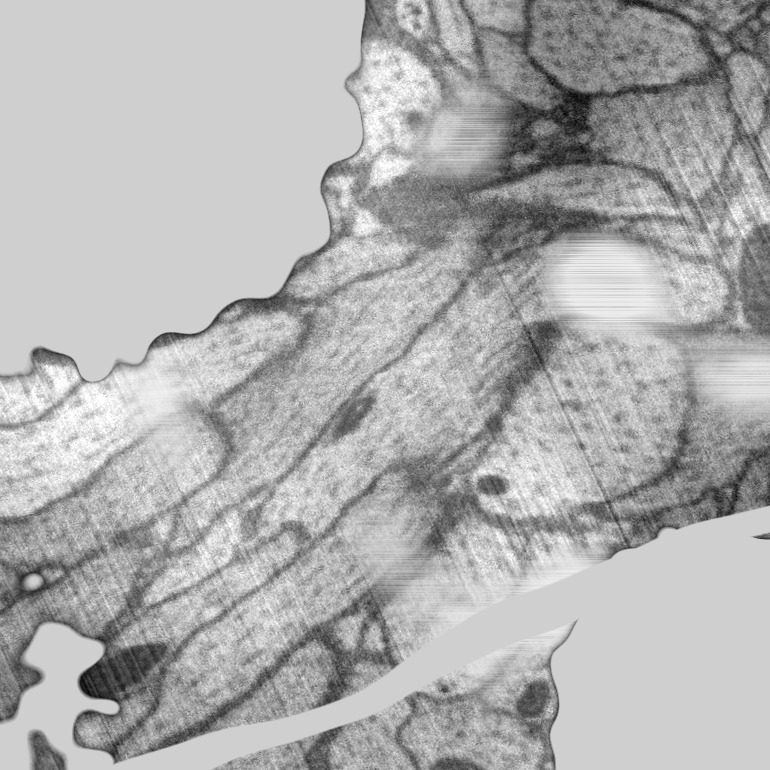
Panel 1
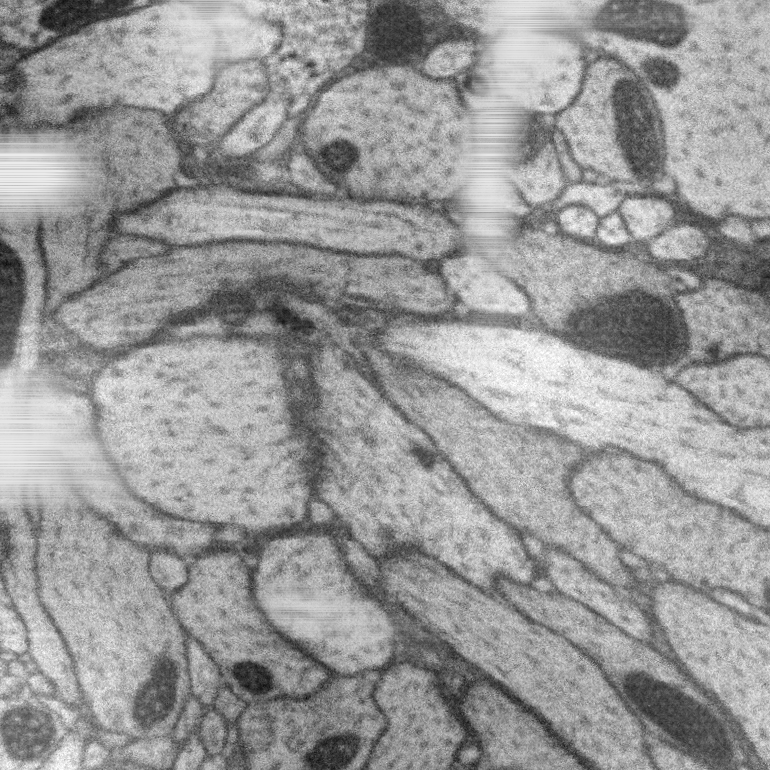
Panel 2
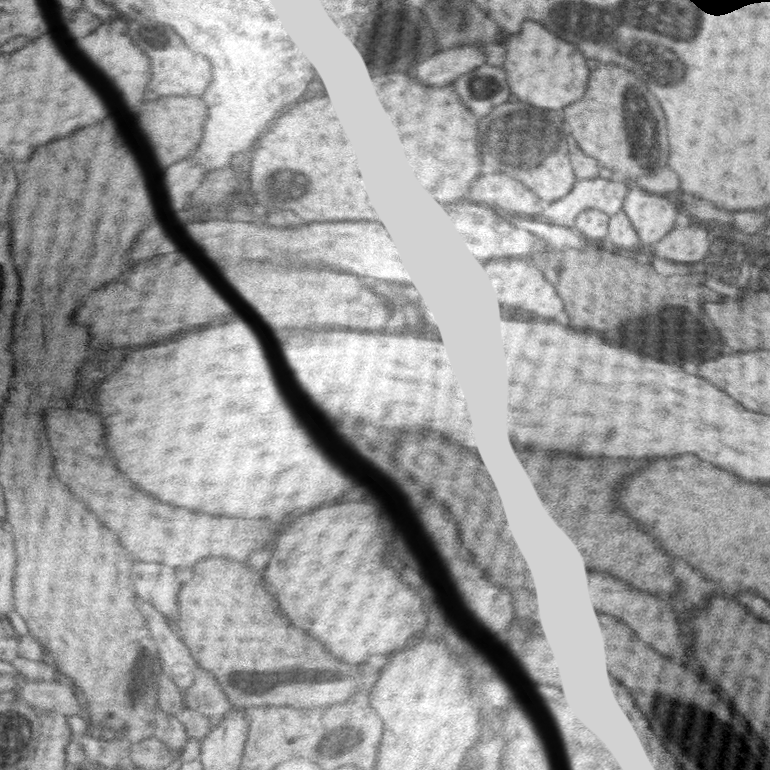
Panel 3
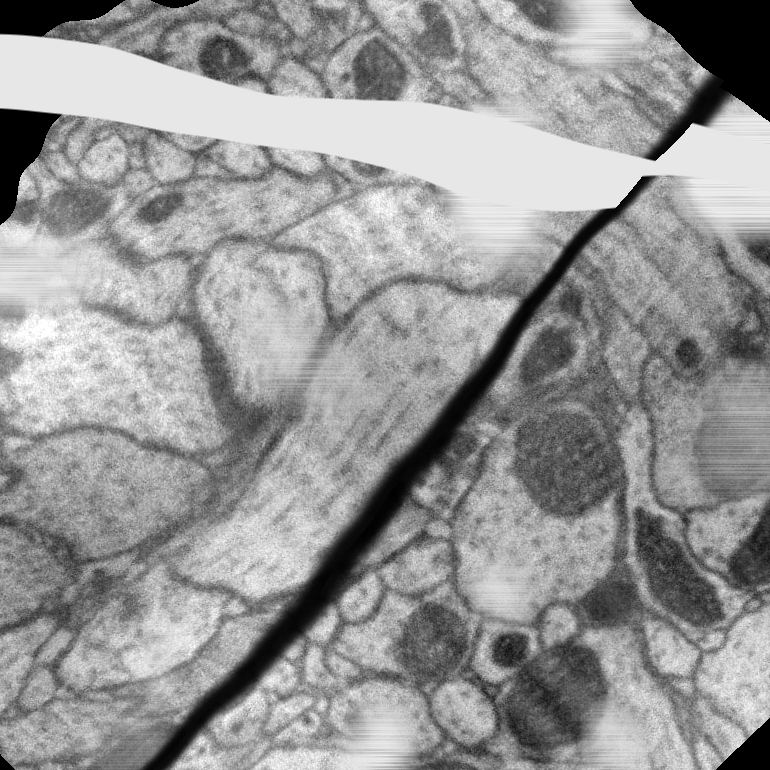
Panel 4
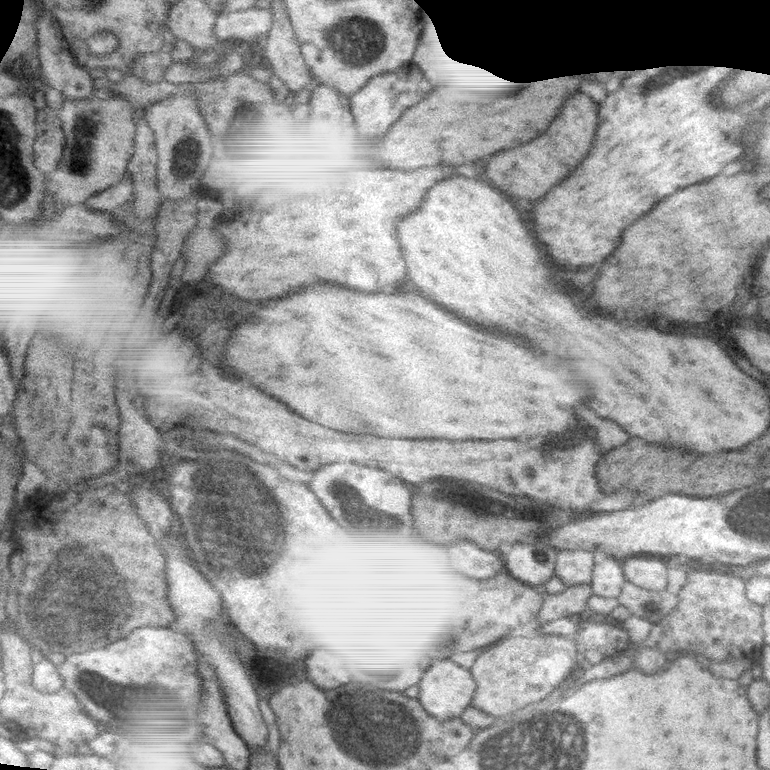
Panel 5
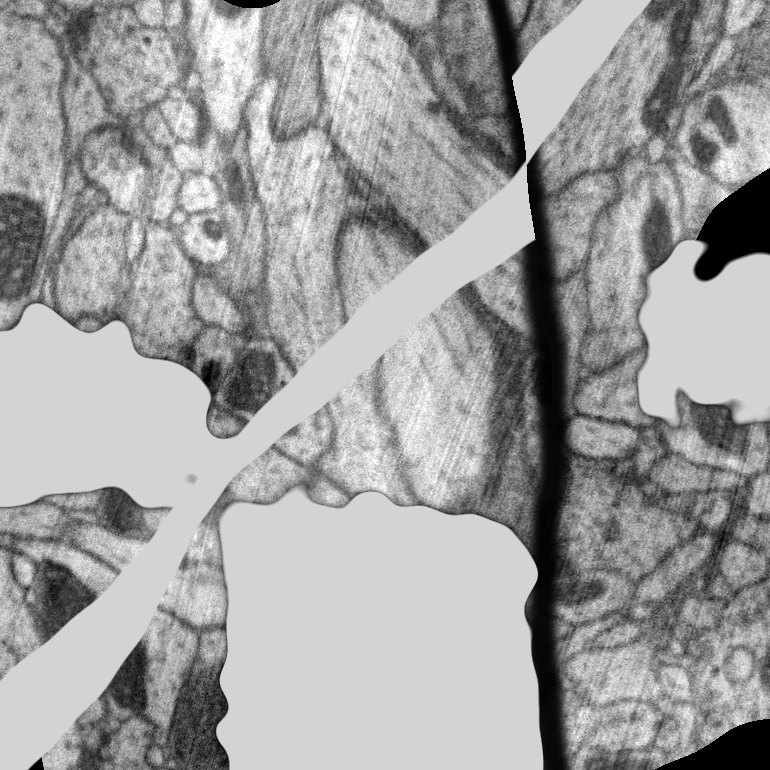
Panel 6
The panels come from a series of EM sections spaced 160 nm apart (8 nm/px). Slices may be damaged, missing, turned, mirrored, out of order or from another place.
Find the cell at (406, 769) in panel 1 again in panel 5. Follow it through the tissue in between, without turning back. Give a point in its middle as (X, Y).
(529, 171)

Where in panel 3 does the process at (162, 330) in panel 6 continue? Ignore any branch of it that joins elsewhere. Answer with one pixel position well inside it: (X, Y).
(522, 141)

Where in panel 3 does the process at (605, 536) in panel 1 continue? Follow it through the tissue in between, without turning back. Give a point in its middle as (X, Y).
(154, 581)

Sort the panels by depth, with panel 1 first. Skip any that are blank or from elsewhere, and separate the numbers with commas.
1, 2, 3, 4, 5, 6

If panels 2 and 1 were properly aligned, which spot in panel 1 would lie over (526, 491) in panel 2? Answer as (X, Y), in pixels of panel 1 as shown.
(236, 474)

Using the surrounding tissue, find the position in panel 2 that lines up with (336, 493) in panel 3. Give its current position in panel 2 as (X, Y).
(317, 510)

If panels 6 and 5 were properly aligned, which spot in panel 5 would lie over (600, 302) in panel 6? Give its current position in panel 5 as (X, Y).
(472, 141)

